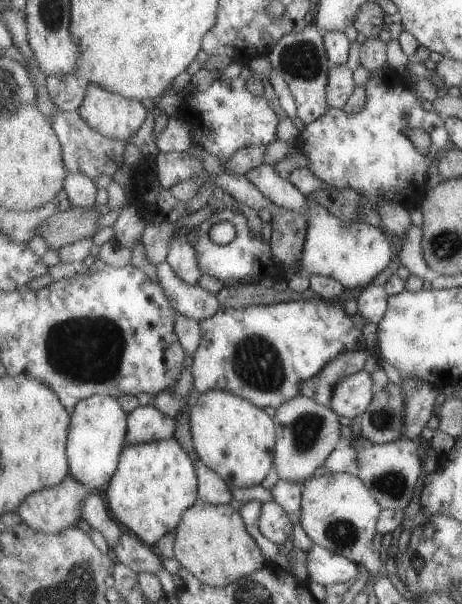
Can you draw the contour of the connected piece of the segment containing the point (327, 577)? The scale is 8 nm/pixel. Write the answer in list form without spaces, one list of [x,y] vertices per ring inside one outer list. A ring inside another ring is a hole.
[[[315,544],[308,554],[310,580],[325,588],[338,583],[352,584],[361,575],[359,564],[323,545]]]

